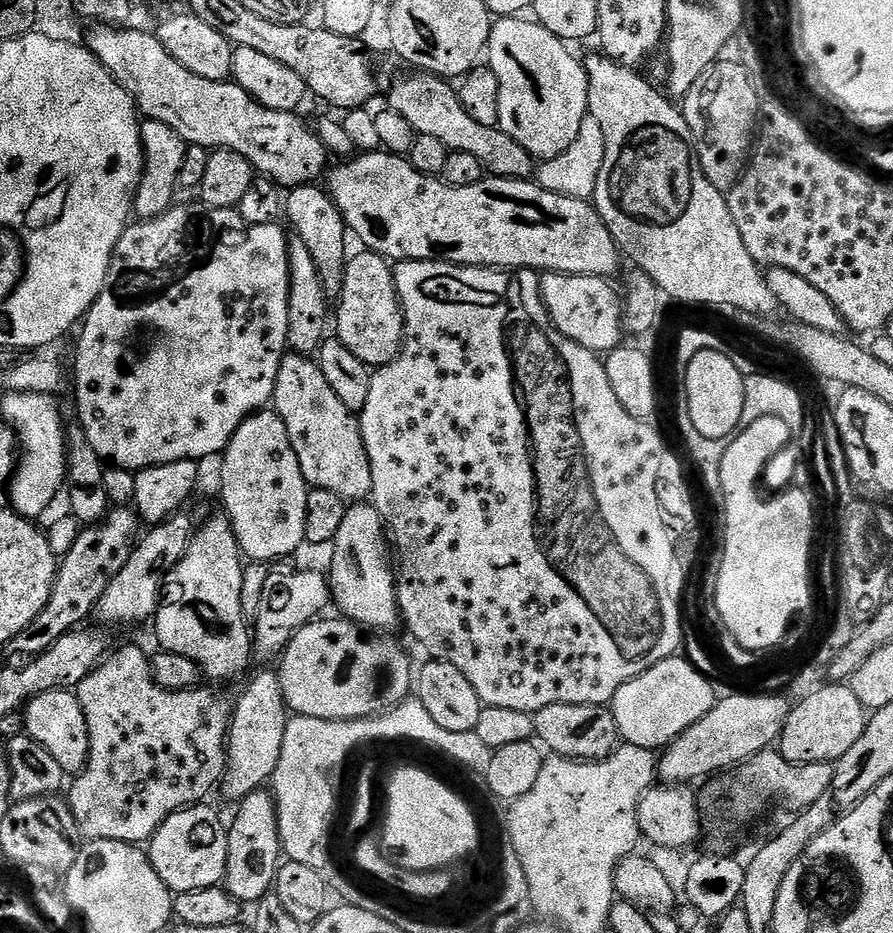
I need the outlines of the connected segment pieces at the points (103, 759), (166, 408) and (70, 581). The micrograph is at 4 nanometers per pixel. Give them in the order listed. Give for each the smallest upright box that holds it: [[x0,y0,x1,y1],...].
[[66,644,234,846],[76,202,289,473],[6,506,142,662]]

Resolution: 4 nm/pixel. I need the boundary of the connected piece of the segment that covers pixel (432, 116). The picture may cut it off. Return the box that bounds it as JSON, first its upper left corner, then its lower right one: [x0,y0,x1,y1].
[387,70,534,180]

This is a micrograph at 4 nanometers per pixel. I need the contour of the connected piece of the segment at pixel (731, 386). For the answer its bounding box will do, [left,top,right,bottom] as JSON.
[683,350,745,442]

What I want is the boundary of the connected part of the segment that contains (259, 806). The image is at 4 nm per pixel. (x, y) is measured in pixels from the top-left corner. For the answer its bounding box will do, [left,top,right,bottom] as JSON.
[222,790,282,906]

